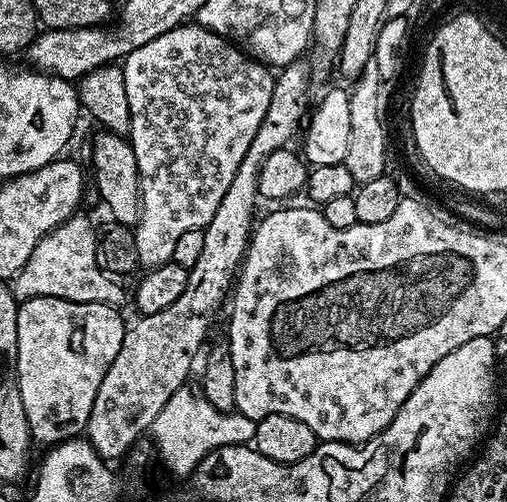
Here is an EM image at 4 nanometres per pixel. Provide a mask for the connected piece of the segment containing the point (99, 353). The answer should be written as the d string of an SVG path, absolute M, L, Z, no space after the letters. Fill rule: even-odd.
M30 297L18 306L18 345L16 346L16 384L22 393L22 409L26 409L26 421L30 425L30 433L37 444L55 445L65 443L67 439L77 438L87 428L90 409L94 405L94 397L98 397L98 385L102 385L102 377L106 377L106 369L118 357L118 349L122 349L126 322L119 315L117 308L110 303L79 303L66 301L62 297Z

